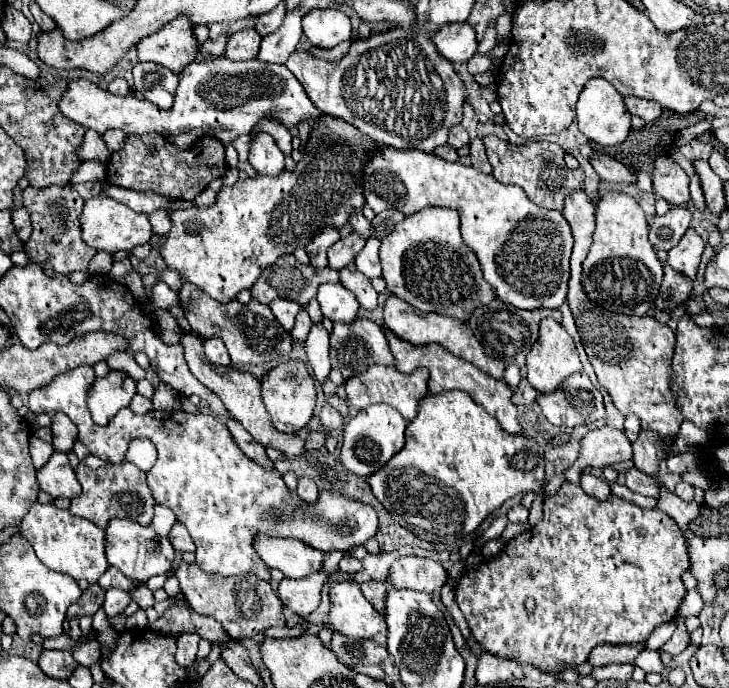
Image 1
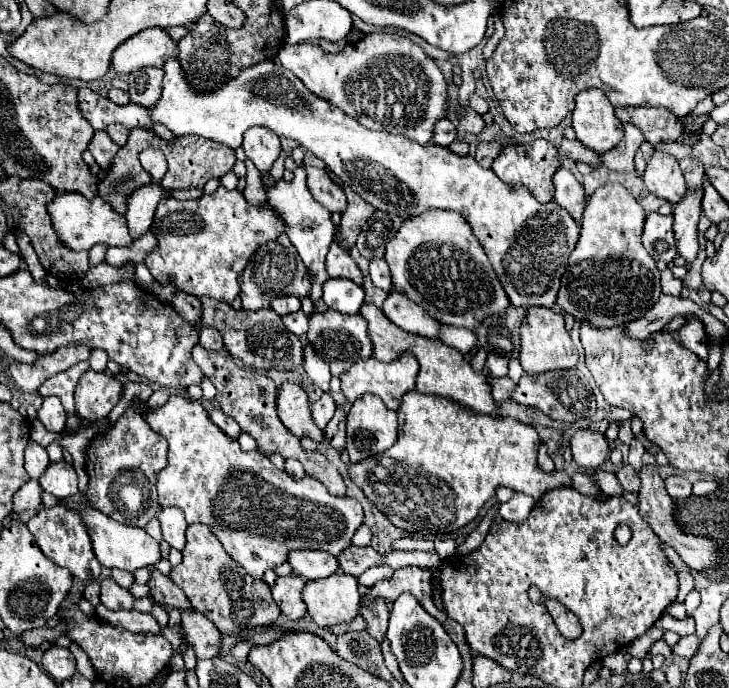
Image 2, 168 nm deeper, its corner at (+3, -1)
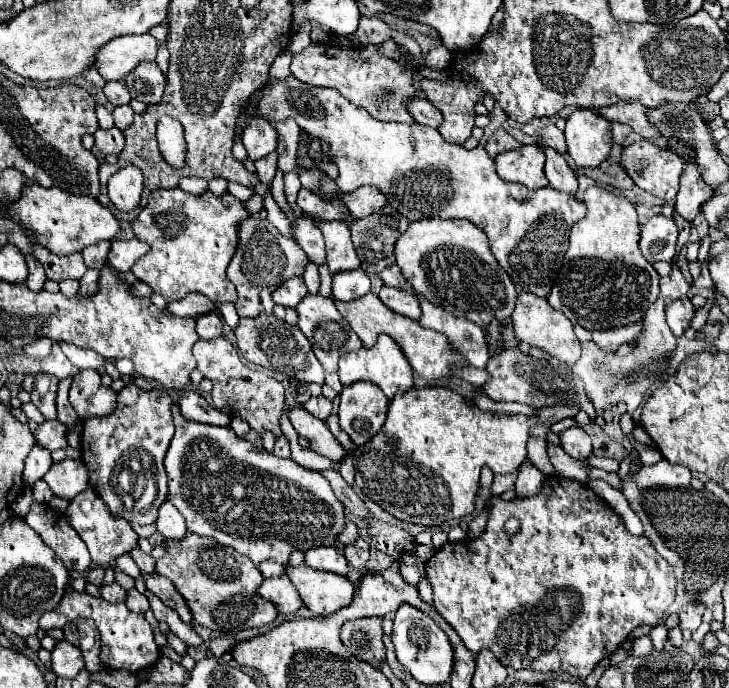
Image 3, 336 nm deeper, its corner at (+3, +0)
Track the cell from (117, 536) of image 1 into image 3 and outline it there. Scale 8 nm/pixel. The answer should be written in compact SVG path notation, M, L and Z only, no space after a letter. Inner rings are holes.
M88 487L82 495L78 495L70 501L70 505L66 509L66 517L68 517L70 525L74 527L74 531L80 535L80 539L86 543L94 565L110 565L116 557L128 553L132 547L138 545L138 535L134 533L130 523L122 517L112 515L108 511L106 503L98 497L98 493L92 487Z

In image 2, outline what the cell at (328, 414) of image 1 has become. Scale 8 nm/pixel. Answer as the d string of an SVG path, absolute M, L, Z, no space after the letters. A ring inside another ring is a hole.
M328 392L322 394L322 398L318 402L312 404L312 416L314 416L314 422L320 430L324 430L326 424L332 420L334 410L336 410L336 402Z

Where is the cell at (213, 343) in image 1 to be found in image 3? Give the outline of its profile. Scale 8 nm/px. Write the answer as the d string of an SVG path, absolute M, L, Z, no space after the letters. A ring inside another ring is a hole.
M204 313L196 319L196 331L202 339L214 339L222 335L222 319L218 313Z

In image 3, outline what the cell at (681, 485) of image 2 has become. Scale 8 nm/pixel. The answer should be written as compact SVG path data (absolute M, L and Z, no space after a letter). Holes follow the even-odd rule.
M660 459L656 465L652 467L640 467L640 471L636 471L632 475L632 481L636 481L636 485L640 489L644 487L688 487L692 479L692 473L688 467L684 465L674 465L666 459Z

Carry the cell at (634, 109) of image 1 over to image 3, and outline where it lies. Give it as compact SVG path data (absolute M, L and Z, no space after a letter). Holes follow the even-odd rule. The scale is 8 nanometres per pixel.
M618 103L618 105L610 105L608 109L606 107L602 107L602 109L598 109L598 107L588 107L590 111L594 111L594 113L598 113L598 115L602 115L604 119L608 119L608 121L618 121L618 123L624 123L624 125L628 125L632 131L636 131L636 133L640 133L642 137L646 137L646 139L654 139L654 137L660 137L658 135L658 129L656 127L652 127L650 123L648 123L648 119L646 119L646 107L642 107L640 103Z

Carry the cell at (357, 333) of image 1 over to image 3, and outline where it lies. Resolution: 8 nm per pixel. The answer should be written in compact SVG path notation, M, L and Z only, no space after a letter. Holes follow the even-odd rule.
M306 295L298 307L298 327L300 331L306 335L306 339L312 345L312 351L316 353L318 361L322 363L326 373L336 373L338 371L338 359L340 359L340 351L356 351L362 347L362 341L358 339L358 335L350 329L350 325L340 317L334 301L330 297L322 297L318 295Z

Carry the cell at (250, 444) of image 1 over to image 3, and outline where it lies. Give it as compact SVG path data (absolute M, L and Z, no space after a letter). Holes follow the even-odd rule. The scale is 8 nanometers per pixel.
M186 389L180 393L180 413L182 417L190 419L190 421L200 421L200 423L208 423L208 425L220 425L220 427L228 427L230 425L230 417L214 407L208 405L208 401L196 393L194 389Z

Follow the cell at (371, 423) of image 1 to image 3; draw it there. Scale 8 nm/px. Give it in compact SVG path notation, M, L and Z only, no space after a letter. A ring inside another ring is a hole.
M356 381L340 393L340 427L360 447L368 443L384 425L388 411L388 397L382 395L378 385Z

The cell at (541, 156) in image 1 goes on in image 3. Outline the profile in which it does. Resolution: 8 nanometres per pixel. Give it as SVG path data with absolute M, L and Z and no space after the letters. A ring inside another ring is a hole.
M524 145L522 149L500 153L494 161L504 181L520 183L528 189L548 187L544 177L544 151L540 145Z

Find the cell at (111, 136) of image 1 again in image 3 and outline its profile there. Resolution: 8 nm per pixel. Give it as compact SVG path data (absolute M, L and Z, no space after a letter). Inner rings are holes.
M120 105L120 107L116 107L114 109L114 125L120 129L120 131L124 131L130 123L132 123L132 117L134 117L134 111L132 111L132 107L130 105Z

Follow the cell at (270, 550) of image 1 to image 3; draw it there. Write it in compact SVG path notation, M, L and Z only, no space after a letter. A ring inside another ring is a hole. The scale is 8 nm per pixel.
M316 547L316 549L308 549L306 551L306 563L312 569L320 569L320 571L330 571L336 575L348 575L350 565L344 557L342 551L338 551L336 547Z

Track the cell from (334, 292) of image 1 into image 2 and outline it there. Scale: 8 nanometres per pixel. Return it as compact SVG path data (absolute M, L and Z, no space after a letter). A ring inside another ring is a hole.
M328 278L324 282L324 296L322 300L330 310L336 310L340 314L358 314L360 306L364 304L364 290L362 286L350 282L350 280L332 280Z

